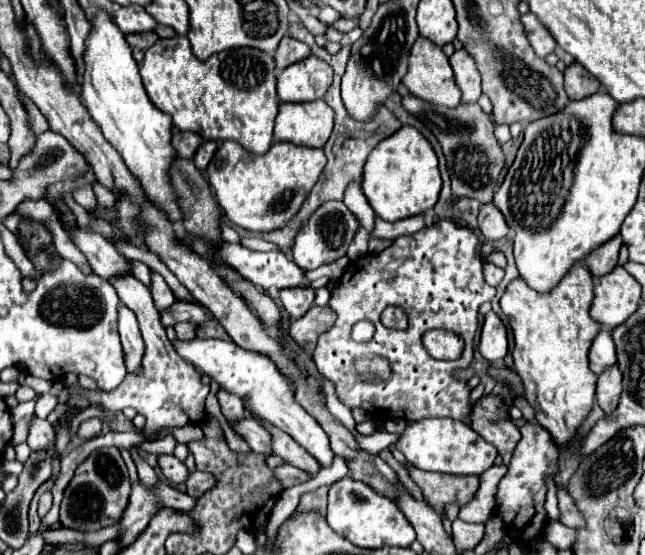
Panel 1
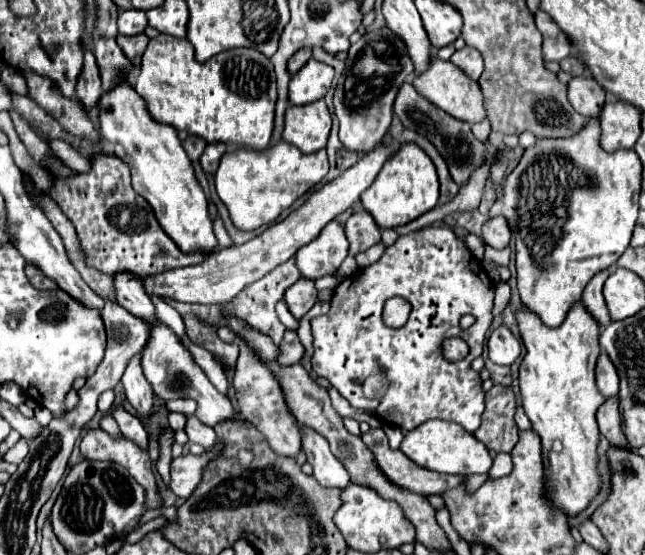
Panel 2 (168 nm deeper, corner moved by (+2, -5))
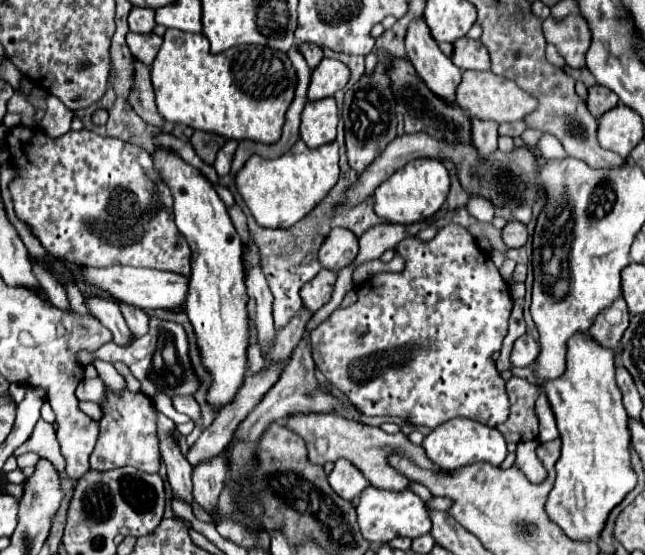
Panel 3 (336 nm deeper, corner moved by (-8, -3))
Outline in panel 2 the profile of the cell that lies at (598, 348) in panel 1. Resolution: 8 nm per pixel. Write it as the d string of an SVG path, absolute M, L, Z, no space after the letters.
M601 354L597 360L597 386L605 398L617 398L619 396L617 370L611 364L609 356L605 356L605 354Z

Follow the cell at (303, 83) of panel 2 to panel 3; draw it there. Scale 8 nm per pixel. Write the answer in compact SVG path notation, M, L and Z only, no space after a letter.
M323 58L319 66L311 72L311 84L309 84L309 100L321 100L327 96L333 96L337 90L341 90L349 80L349 68L333 58Z

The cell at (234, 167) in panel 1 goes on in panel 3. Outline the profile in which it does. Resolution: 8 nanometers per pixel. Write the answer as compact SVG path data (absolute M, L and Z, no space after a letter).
M299 140L289 152L275 160L251 156L245 166L235 174L235 188L245 200L257 224L265 228L289 228L299 222L337 182L339 178L339 154L337 144L309 150Z

